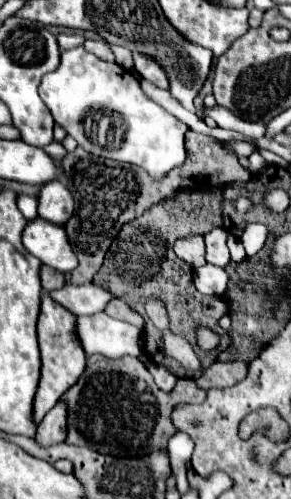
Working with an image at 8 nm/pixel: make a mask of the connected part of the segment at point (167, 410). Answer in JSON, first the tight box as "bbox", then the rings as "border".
{"bbox":[63,355,249,455],"border":[[[91,355],[85,373],[63,395],[63,401],[69,405],[67,443],[97,449],[105,455],[147,455],[149,451],[165,447],[169,437],[177,433],[171,413],[179,403],[199,405],[207,397],[207,391],[201,389],[231,387],[247,375],[247,369],[249,367],[243,361],[217,361],[205,369],[199,379],[193,379],[197,385],[191,379],[179,379],[171,395],[167,395],[155,385],[151,373],[137,357],[121,357],[113,361],[103,355]]]}

